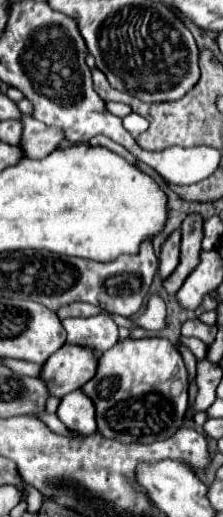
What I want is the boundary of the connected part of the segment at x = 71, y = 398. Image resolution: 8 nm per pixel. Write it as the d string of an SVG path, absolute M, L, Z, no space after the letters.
M72 391L62 397L58 407L60 421L76 433L96 433L96 409L92 399L82 391Z

